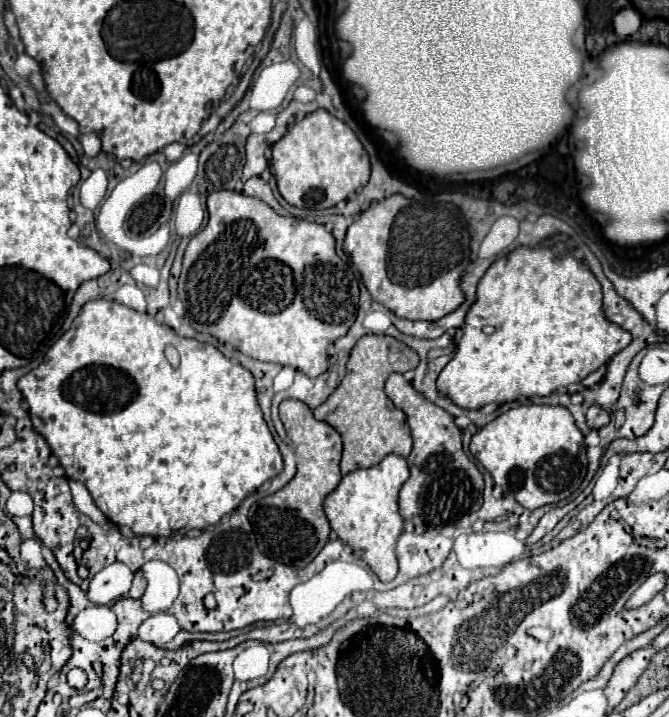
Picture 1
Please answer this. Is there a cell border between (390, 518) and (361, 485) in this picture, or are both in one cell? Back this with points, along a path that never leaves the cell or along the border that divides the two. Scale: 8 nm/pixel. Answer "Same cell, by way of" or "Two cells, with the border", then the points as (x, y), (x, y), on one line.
Same cell, by way of (384, 504)

